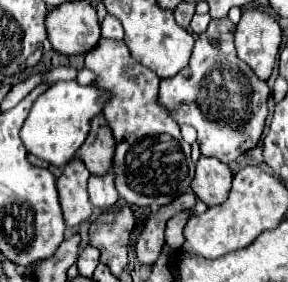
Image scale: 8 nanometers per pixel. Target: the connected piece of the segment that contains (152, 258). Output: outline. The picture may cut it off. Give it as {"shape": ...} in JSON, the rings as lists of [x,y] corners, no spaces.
{"shape":[[[186,192],[182,196],[178,196],[174,202],[162,206],[158,212],[152,212],[144,224],[144,230],[140,232],[138,236],[138,242],[136,242],[136,258],[140,264],[146,264],[146,266],[154,266],[154,262],[158,260],[160,252],[162,252],[162,246],[164,246],[164,228],[166,228],[166,222],[186,210],[186,208],[194,208],[196,204],[196,194],[194,192]]]}

